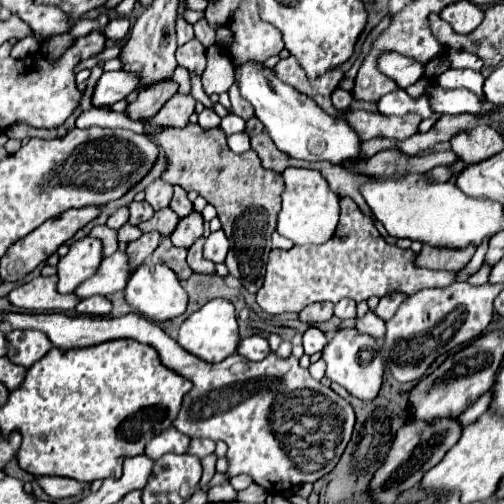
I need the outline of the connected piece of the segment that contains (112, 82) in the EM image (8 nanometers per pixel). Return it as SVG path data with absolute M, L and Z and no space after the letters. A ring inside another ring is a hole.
M122 70L104 72L96 82L92 104L96 108L110 106L118 100L124 100L130 92L136 92L136 90L138 90L138 80L134 80L134 76L130 76L128 72L122 72Z

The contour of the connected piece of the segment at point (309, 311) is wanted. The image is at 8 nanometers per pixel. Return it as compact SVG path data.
M332 302L310 304L310 306L306 306L306 308L298 314L298 320L300 320L300 322L306 322L306 324L310 324L310 326L316 326L316 324L326 322L326 320L332 318L332 308L334 308Z

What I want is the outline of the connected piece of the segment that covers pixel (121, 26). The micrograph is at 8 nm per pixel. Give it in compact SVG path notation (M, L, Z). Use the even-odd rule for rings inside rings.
M114 18L114 20L110 20L108 26L104 28L104 34L106 34L106 38L112 40L112 42L122 42L122 40L126 38L128 30L130 30L130 22L128 22L126 18Z

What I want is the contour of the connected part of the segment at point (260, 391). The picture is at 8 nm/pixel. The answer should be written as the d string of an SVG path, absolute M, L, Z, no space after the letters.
M136 312L120 318L4 314L4 322L20 330L40 330L56 348L96 346L118 338L132 338L152 346L166 368L194 384L192 390L184 396L182 408L172 426L188 438L210 438L214 442L226 442L226 478L250 474L252 480L270 494L282 494L284 490L306 482L314 484L332 472L354 430L352 406L332 388L316 382L308 370L300 368L294 356L282 360L276 354L270 354L262 362L250 362L238 354L232 354L218 364L206 364L204 360L184 352L184 348L166 336L162 328Z

